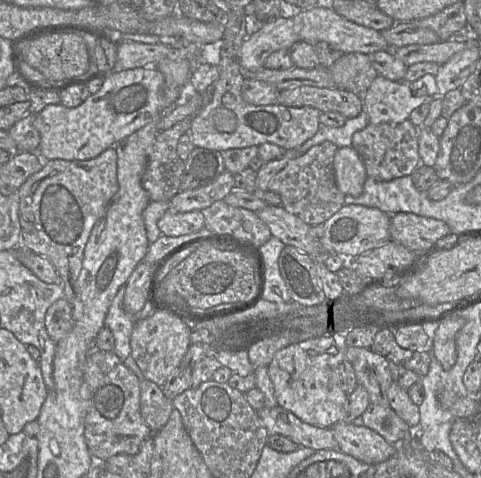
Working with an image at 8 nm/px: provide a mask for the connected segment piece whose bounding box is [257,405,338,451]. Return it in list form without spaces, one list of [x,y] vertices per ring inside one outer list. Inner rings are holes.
[[[279,405],[262,408],[257,412],[269,435],[279,434],[290,438],[298,446],[322,449],[338,449],[330,428],[307,424]]]

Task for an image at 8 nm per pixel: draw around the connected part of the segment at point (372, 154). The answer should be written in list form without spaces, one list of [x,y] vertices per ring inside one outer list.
[[[409,119],[400,123],[369,123],[364,129],[354,133],[351,146],[360,155],[367,177],[378,182],[411,176],[422,164],[418,148],[418,128]]]

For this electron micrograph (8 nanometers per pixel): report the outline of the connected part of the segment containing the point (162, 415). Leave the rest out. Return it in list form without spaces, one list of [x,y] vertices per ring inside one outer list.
[[[146,378],[140,381],[140,412],[152,433],[166,425],[172,410],[172,401],[166,398],[161,387]]]

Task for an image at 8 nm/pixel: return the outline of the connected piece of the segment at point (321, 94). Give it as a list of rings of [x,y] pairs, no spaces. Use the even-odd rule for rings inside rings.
[[[300,86],[280,91],[277,103],[287,107],[309,106],[320,112],[339,112],[346,119],[361,113],[362,99],[339,88]]]

